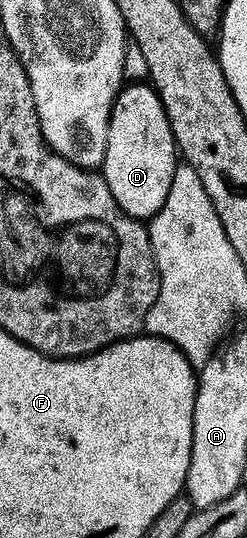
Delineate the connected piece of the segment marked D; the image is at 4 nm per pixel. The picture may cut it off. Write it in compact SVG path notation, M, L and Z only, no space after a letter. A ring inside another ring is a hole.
M129 82L121 86L110 113L110 129L106 137L106 157L102 174L106 185L110 185L110 193L114 193L114 201L131 219L147 221L166 205L166 193L170 193L170 181L174 181L174 173L178 166L178 148L176 138L170 129L170 121L166 109L162 105L156 88L147 82Z

